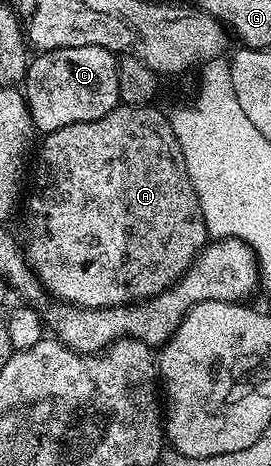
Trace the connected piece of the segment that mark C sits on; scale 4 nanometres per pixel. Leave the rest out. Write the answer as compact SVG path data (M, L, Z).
M65 47L38 54L30 62L25 78L25 96L36 130L46 135L73 123L101 119L119 100L119 63L105 47Z

